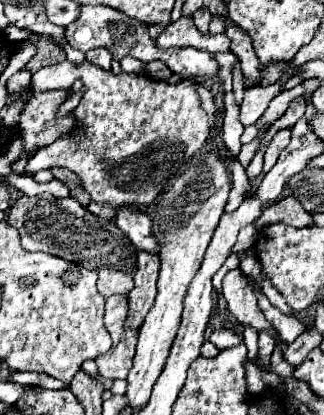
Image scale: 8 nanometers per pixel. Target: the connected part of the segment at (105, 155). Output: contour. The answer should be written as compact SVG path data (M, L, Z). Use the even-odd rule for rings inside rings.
M69 61L57 65L57 69L65 69L65 67L69 67L69 71L73 71L73 77L79 77L79 79L83 79L83 83L85 83L83 97L81 97L79 105L75 107L75 111L71 113L73 119L75 119L75 129L73 129L73 133L69 133L69 135L61 135L55 143L51 143L51 145L47 145L47 147L41 147L41 149L35 153L35 157L25 165L25 171L33 175L33 173L37 173L37 171L41 171L41 169L49 169L49 167L67 167L67 169L71 169L71 171L81 179L81 187L91 195L91 199L93 199L95 203L101 203L101 205L107 203L107 205L113 205L113 207L123 207L123 205L125 205L125 207L145 207L145 205L149 205L149 203L153 203L155 197L157 197L157 195L183 171L183 167L195 157L195 153L201 151L201 147L205 145L205 141L207 141L207 137L209 137L207 113L201 109L199 97L197 97L197 93L195 93L195 89L193 89L191 81L183 81L183 83L177 83L177 85L169 85L169 83L165 83L165 81L153 79L153 77L143 75L143 73L137 73L137 75L119 73L119 75L115 75L115 73L105 71L105 69L101 69L101 67L97 67L97 65L89 63L89 61L83 61L81 65L73 65L73 63L69 63Z

